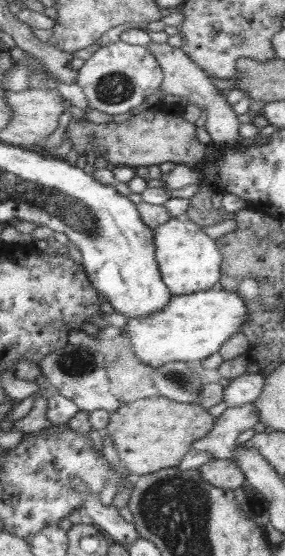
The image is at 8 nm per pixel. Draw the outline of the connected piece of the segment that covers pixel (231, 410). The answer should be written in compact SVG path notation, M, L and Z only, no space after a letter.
M254 403L227 407L222 415L216 418L210 434L196 440L190 450L206 450L212 454L212 458L233 460L238 435L244 430L254 428L258 422L258 409L254 407Z

